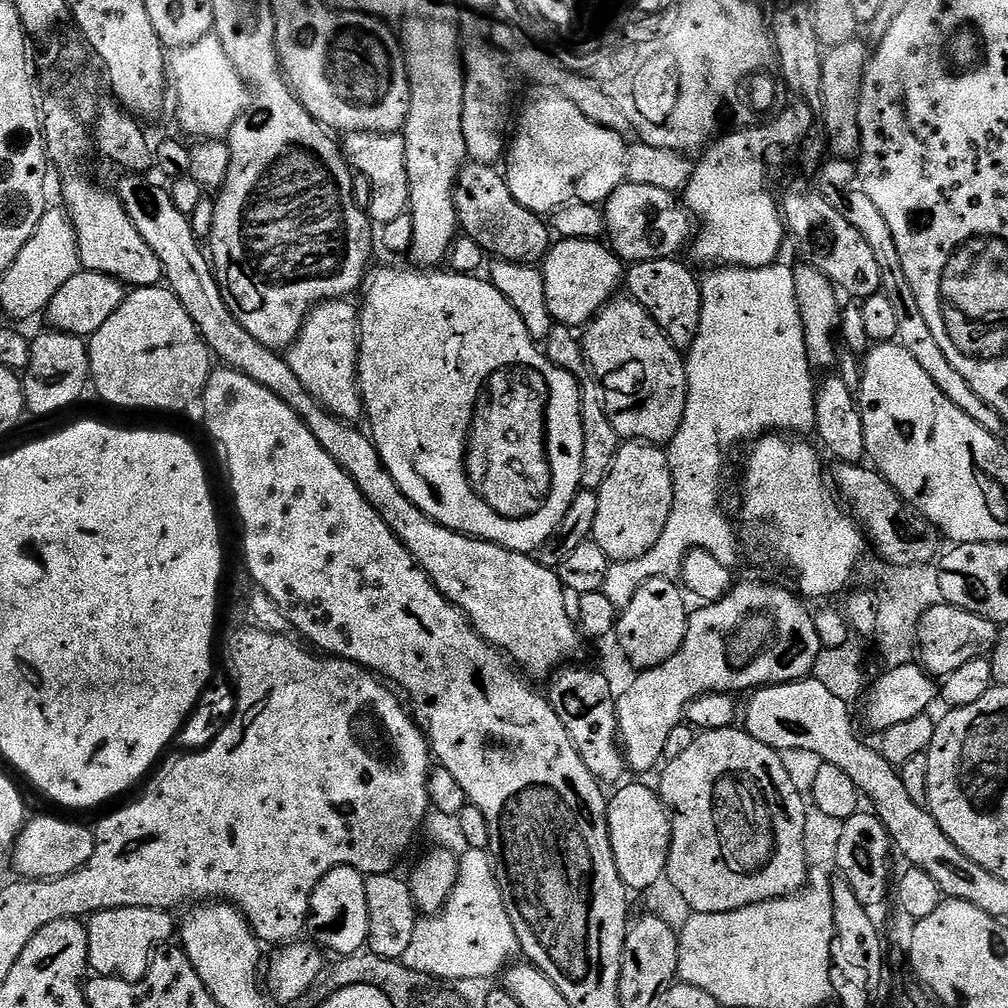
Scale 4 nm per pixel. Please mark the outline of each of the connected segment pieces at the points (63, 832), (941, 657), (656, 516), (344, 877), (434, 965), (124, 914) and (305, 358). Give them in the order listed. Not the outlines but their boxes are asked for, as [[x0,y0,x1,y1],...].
[[11,816,96,880],[914,603,998,678],[592,442,674,564],[307,864,370,957],[402,848,521,982],[86,908,174,980],[286,299,362,422]]

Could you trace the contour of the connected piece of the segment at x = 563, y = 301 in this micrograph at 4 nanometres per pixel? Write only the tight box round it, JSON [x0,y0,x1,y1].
[542,241,622,330]

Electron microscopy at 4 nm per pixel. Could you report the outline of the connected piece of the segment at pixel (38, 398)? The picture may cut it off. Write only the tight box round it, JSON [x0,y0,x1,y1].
[21,330,88,416]

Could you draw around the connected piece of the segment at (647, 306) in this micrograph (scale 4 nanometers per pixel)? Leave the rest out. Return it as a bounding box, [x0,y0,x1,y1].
[626,259,702,350]

